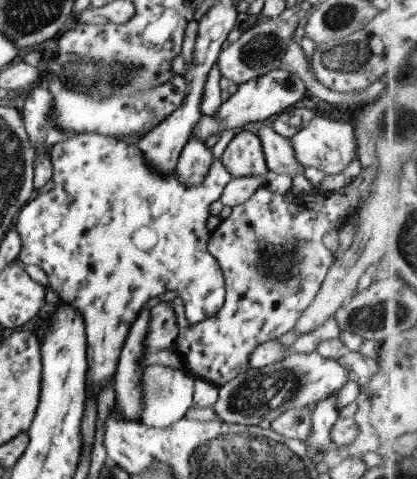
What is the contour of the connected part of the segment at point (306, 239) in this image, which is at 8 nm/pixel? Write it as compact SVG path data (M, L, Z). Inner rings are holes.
M374 167L364 168L352 182L338 191L312 192L295 194L291 190L287 194L271 192L270 188L261 187L249 200L232 207L232 213L226 220L221 220L210 234L207 250L215 257L221 266L226 298L224 305L215 316L197 324L188 322L185 316L185 306L180 296L176 296L170 303L175 310L178 337L175 347L181 359L184 370L195 379L209 381L215 386L223 386L235 376L243 374L249 367L251 352L264 342L280 338L293 329L309 304L315 300L317 292L322 287L327 271L336 255L323 245L323 236L330 230L338 230L349 218L358 212L371 196L371 184L375 178Z

